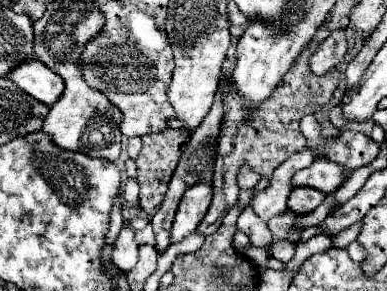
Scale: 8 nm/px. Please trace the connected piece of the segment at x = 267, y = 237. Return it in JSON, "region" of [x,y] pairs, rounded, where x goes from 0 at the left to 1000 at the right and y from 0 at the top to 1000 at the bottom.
{"region":[[[638,704],[623,725],[623,739],[612,753],[612,787],[628,794],[649,821],[649,835],[659,849],[700,842],[700,794],[695,794],[695,780],[680,759],[669,759],[669,746],[659,746],[659,725],[649,718],[649,704]]]}

